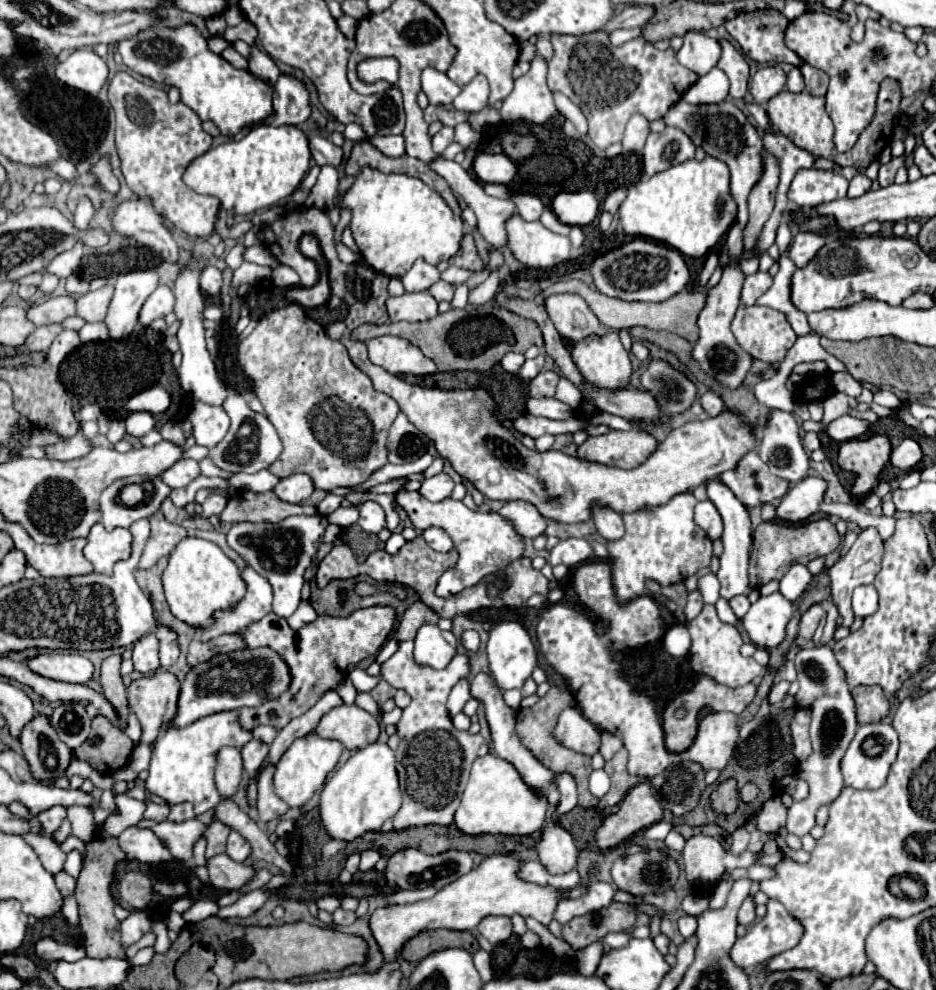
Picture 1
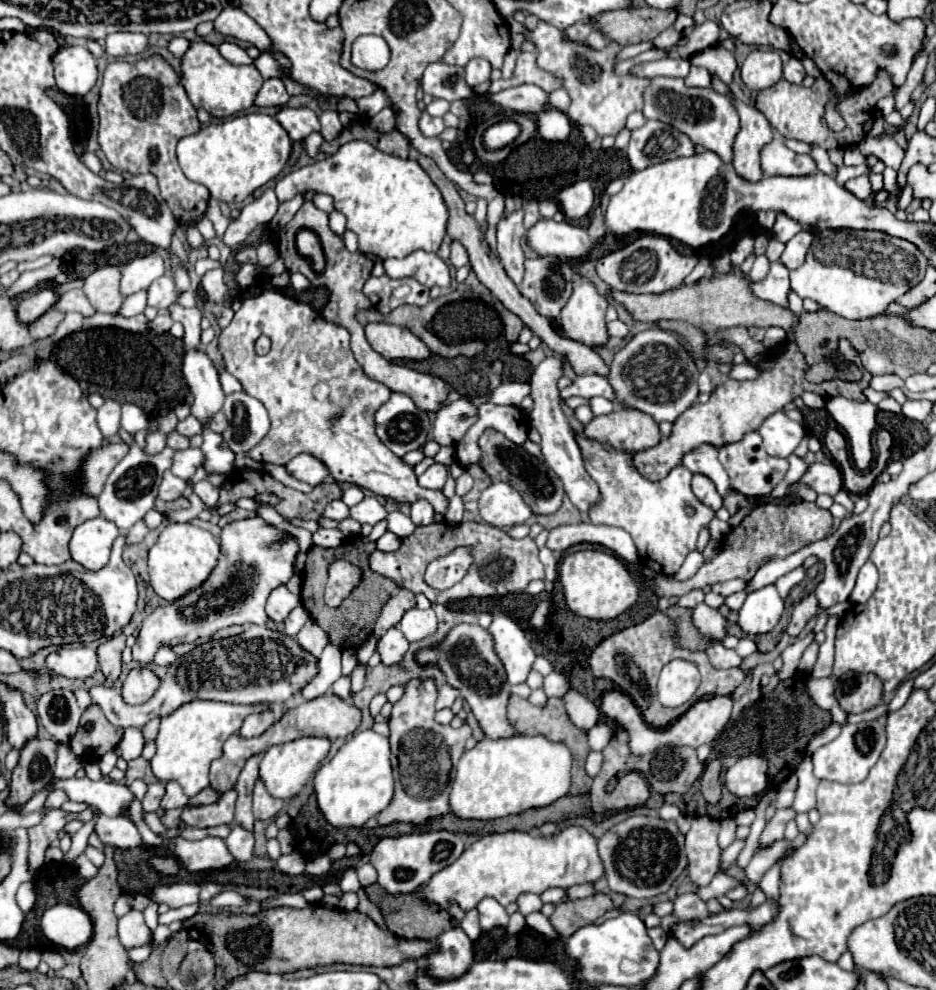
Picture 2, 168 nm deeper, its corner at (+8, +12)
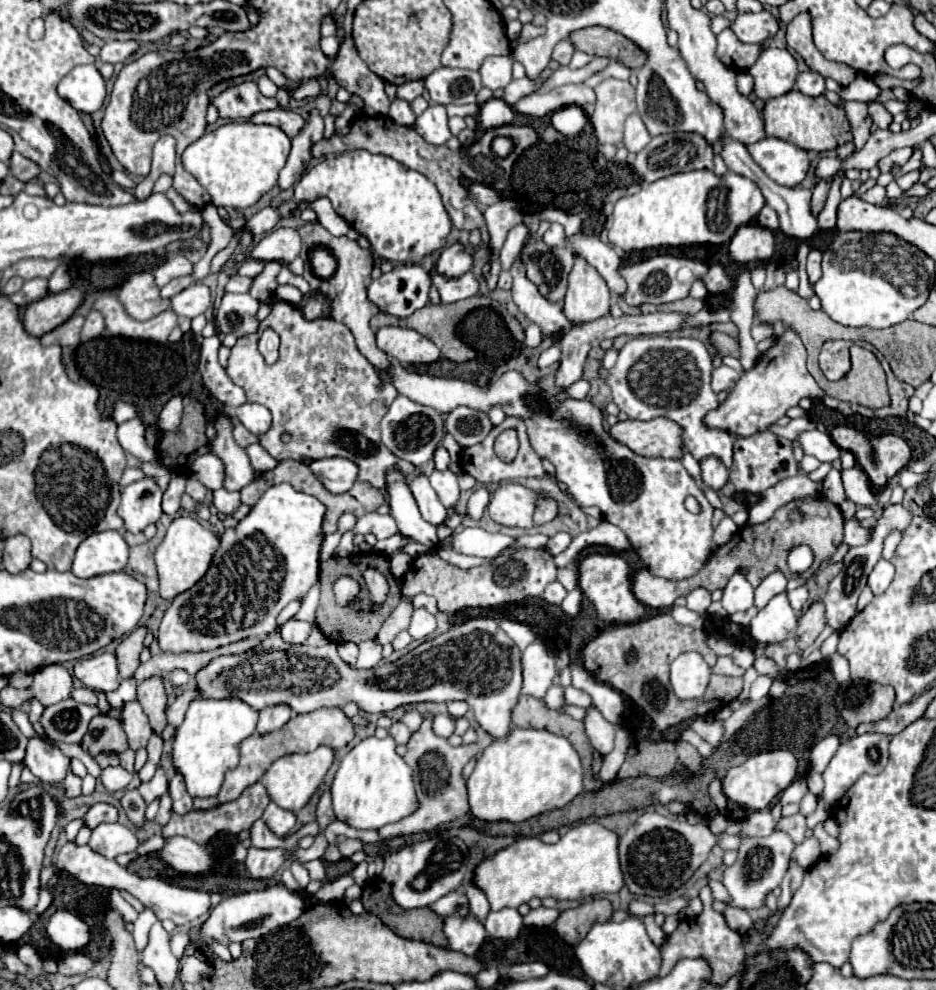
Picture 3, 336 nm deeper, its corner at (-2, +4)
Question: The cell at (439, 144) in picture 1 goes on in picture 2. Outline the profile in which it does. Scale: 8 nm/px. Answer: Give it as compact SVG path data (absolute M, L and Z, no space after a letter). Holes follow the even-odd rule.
M422 112L420 130L424 136L438 136L444 130L444 122L442 122L442 118L432 118L432 116L428 116L428 112Z

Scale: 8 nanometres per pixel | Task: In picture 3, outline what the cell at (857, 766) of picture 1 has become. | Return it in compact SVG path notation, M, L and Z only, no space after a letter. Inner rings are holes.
M864 734L864 736L854 736L852 740L844 742L836 756L830 760L828 768L824 770L824 804L826 804L826 810L830 812L830 808L834 808L834 804L838 804L838 800L850 790L850 786L862 776L862 774L880 774L888 762L888 742L890 738L888 736L882 736L882 734Z

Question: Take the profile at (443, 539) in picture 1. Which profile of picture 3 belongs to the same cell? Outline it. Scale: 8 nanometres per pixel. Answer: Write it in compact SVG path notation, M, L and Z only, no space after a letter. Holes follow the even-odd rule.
M418 472L412 478L410 490L412 490L412 494L414 494L416 502L418 502L418 508L420 508L422 516L424 516L424 520L428 520L432 524L442 524L444 518L448 516L448 510L440 504L434 488L430 486L428 478L422 472Z

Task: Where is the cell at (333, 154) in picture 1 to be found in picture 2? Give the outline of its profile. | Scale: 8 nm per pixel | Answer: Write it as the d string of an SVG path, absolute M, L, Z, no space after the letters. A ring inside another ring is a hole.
M282 108L276 114L276 120L290 134L292 142L302 144L312 132L320 132L318 116L310 108Z

